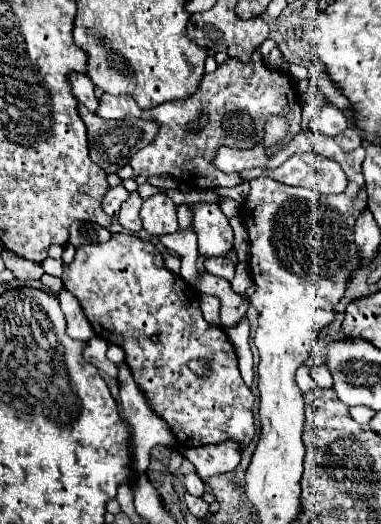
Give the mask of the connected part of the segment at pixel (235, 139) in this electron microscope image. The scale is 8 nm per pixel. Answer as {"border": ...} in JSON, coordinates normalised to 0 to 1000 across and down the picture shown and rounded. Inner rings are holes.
{"border":[[[667,99],[651,122],[630,115],[598,111],[572,122],[556,141],[535,141],[520,172],[462,195],[430,195],[404,206],[373,210],[346,183],[294,183],[283,176],[268,179],[262,202],[252,210],[262,225],[388,225],[409,229],[425,248],[378,286],[357,290],[341,302],[341,317],[357,336],[399,340],[420,332],[446,332],[467,340],[467,347],[499,359],[567,359],[567,355],[619,355],[635,347],[630,332],[583,332],[556,317],[556,298],[572,279],[609,282],[661,282],[693,252],[693,229],[703,218],[745,218],[761,229],[761,263],[787,252],[793,233],[793,202],[782,195],[782,179],[756,141],[735,134],[709,134],[682,99]],[[756,176],[756,179],[751,179]],[[541,221],[541,237],[514,248],[509,233]]]}

